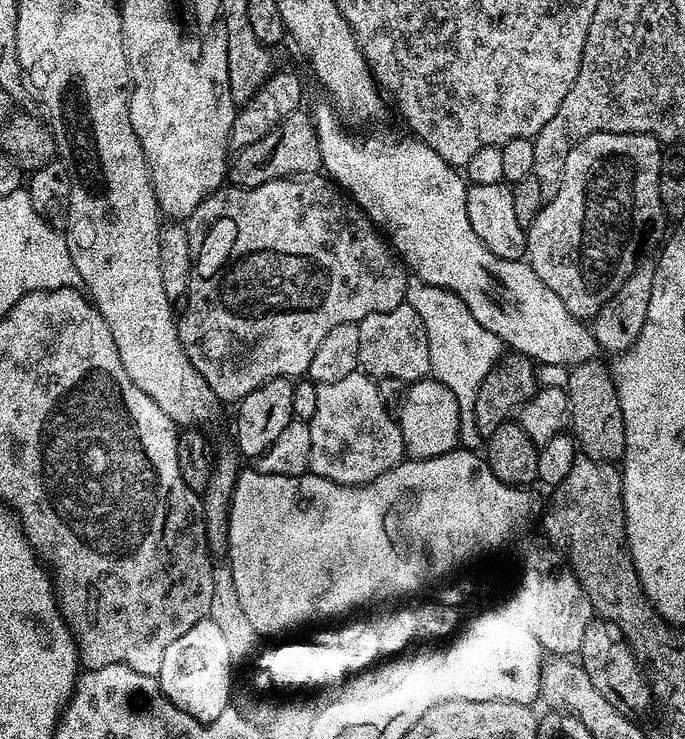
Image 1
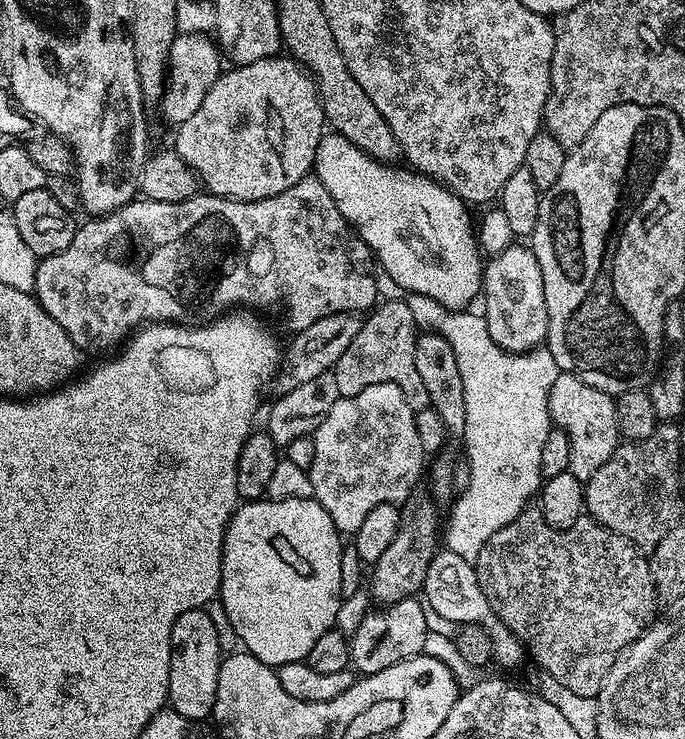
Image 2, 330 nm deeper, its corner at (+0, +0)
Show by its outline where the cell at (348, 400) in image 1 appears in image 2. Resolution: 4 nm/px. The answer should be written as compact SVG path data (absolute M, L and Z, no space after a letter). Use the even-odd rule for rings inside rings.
M382 382L378 386L366 386L366 390L353 396L341 396L338 402L334 402L334 406L330 406L330 414L326 414L326 418L322 418L322 426L318 426L318 430L312 436L312 441L314 442L314 462L312 467L308 469L308 477L312 483L312 495L326 510L326 514L330 514L334 526L342 534L355 534L358 526L362 526L366 514L370 514L370 510L374 510L374 506L382 506L383 504L399 506L403 504L404 499L421 483L420 475L423 472L425 475L426 472L426 454L422 450L422 442L418 442L416 413L406 402L406 394L402 394L402 390L398 390L398 386L394 386L390 382Z

